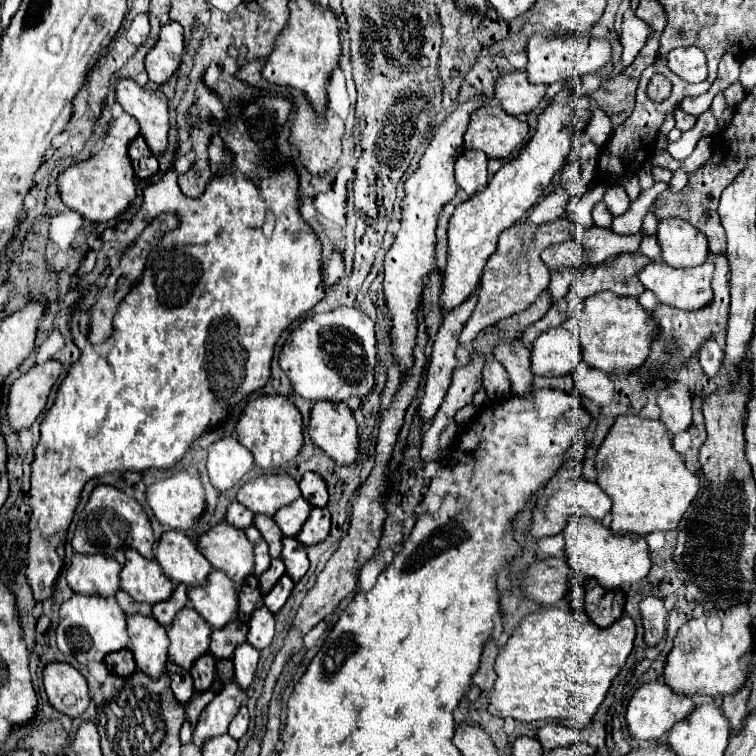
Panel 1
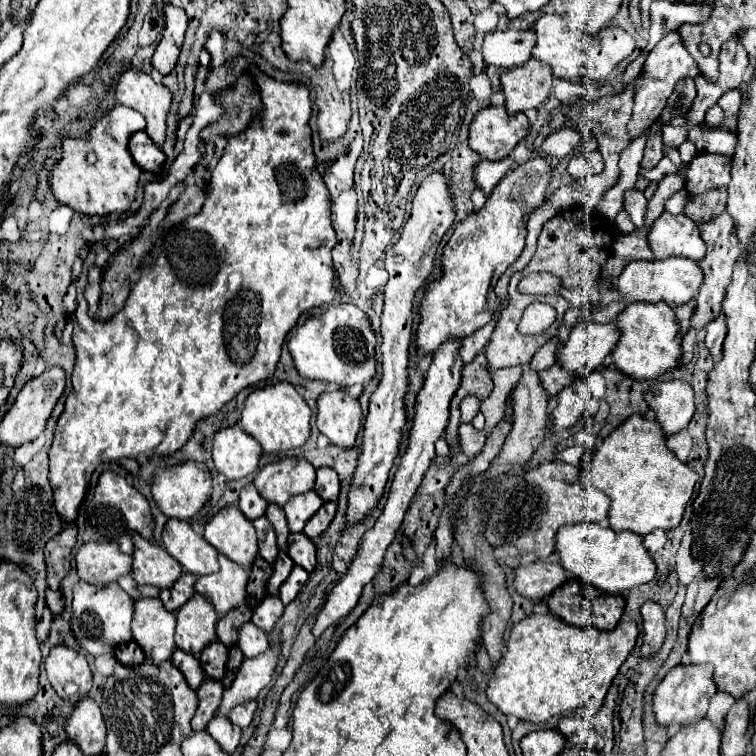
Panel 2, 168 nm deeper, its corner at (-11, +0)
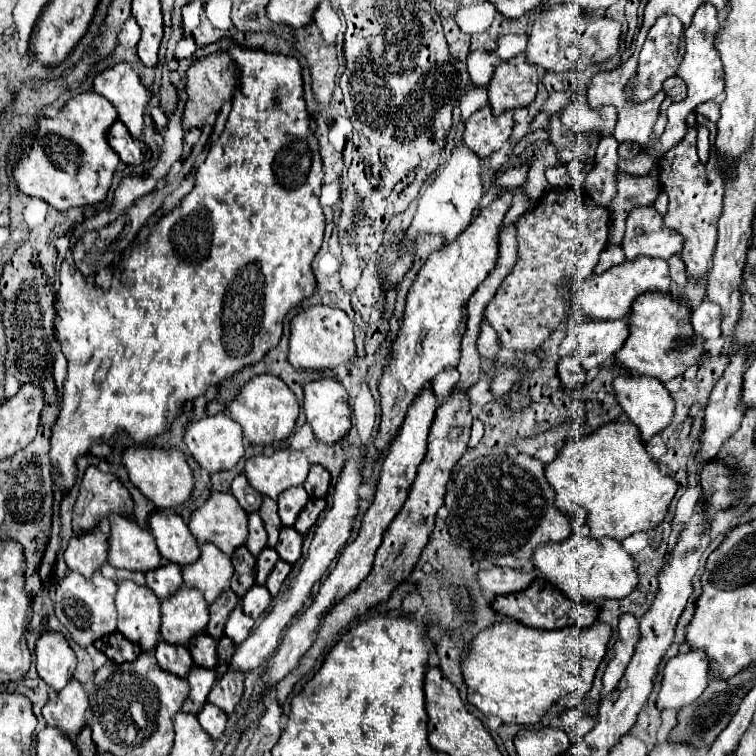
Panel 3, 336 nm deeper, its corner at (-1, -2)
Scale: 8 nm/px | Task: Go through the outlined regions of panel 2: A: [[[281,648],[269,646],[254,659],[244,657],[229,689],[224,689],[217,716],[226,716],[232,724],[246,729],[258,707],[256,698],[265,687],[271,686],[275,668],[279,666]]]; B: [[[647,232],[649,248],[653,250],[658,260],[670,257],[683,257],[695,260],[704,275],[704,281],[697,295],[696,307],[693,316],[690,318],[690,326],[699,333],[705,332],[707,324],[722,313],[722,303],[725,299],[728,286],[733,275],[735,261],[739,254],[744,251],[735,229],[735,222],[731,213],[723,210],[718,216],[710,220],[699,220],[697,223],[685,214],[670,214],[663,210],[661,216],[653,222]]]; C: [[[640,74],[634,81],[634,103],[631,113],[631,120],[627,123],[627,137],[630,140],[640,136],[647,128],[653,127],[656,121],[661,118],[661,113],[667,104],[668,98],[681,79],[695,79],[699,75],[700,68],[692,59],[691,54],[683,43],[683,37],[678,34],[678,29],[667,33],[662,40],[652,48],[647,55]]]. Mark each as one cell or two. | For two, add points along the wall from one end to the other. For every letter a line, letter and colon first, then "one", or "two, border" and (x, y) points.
A: two, border (255, 700), (249, 699), (246, 702), (237, 703), (226, 716)
B: two, border (696, 223), (698, 232), (706, 246), (704, 255), (698, 263)
C: one

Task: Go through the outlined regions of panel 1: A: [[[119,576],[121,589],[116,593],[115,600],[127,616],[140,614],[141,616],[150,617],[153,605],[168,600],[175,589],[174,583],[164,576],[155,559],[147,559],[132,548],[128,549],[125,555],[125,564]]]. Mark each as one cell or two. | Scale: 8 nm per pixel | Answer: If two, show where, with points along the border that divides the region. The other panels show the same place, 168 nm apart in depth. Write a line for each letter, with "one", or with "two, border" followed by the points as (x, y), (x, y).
A: two, border (121, 589), (133, 599), (152, 605)

